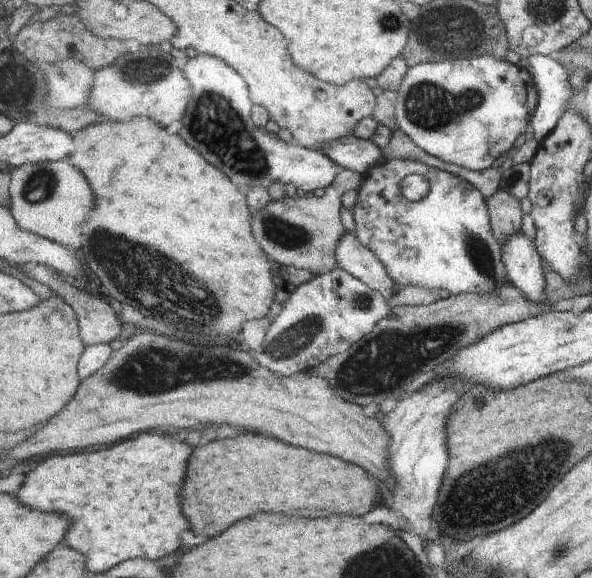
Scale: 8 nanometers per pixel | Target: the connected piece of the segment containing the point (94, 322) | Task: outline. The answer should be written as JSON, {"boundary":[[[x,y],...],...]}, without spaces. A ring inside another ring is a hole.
{"boundary":[[[25,263],[17,266],[24,275],[35,279],[37,282],[47,285],[54,293],[58,294],[67,304],[74,307],[78,316],[81,337],[86,346],[95,346],[97,344],[109,344],[117,338],[121,340],[121,330],[123,324],[119,322],[117,313],[113,306],[101,296],[91,296],[91,293],[81,290],[81,285],[74,283],[69,278],[61,276],[53,266],[39,263]]]}

